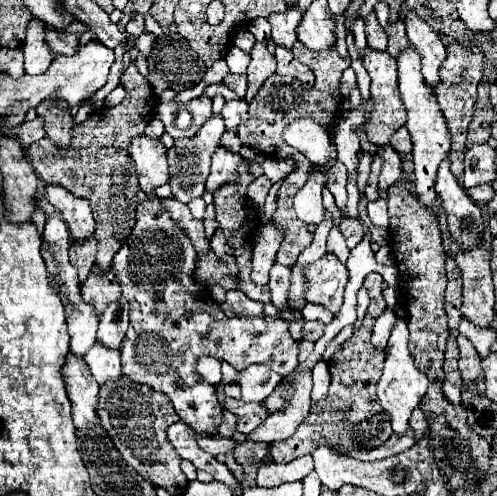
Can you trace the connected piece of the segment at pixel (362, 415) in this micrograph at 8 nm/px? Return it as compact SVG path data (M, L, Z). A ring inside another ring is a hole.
M369 273L363 285L369 289L369 295L371 295L371 305L367 309L363 325L347 339L347 343L341 345L339 351L333 353L329 361L331 385L329 385L327 397L317 401L309 417L299 425L299 429L289 439L273 443L271 453L277 463L291 463L297 457L313 453L319 445L331 447L339 453L347 453L351 449L375 449L375 447L381 447L393 433L389 415L379 405L377 393L375 393L384 367L385 351L369 343L373 323L385 309L385 301L379 287L379 273ZM327 435L335 435L339 443L327 443Z

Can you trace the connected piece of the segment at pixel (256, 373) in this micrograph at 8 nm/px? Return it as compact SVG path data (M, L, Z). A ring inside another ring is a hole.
M251 365L247 371L241 371L239 387L243 393L243 401L247 403L261 403L271 395L271 391L281 383L281 375L271 371L267 365Z

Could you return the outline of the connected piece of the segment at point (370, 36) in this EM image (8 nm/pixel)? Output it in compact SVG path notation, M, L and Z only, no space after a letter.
M369 13L365 17L365 31L367 31L367 43L371 49L379 49L379 51L385 51L387 49L387 33L385 29L379 25L377 21L377 15L375 13Z

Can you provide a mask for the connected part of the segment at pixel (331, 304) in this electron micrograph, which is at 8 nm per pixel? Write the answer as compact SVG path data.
M325 255L317 263L307 265L303 271L309 283L305 299L327 307L331 313L339 313L343 289L347 285L345 265L335 255Z

